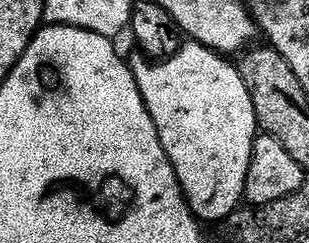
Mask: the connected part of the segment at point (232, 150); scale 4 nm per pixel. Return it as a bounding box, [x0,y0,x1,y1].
[127,42,259,221]

